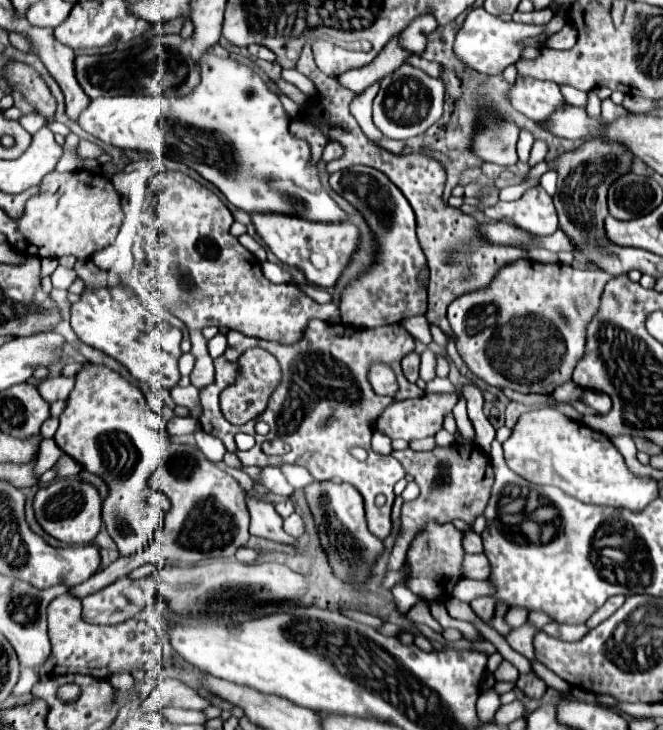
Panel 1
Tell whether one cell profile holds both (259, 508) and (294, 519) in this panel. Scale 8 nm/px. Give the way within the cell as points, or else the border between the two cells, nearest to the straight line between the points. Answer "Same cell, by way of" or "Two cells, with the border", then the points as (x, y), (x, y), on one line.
Two cells, with the border (284, 520), (283, 529), (291, 537), (294, 537), (298, 540)

